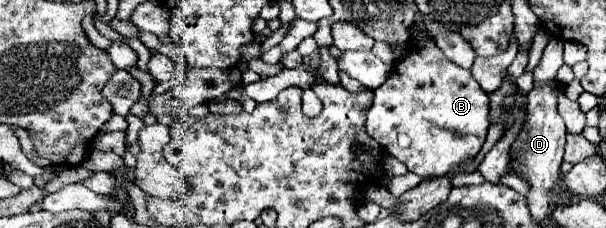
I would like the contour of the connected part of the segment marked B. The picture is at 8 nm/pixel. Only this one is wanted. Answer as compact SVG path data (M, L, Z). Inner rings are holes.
M412 26L410 30L410 50L400 58L392 70L392 76L374 90L376 100L374 106L368 110L366 118L366 134L374 138L390 156L398 158L406 168L422 178L430 176L444 176L464 164L470 158L476 158L476 154L482 150L482 144L486 140L488 132L488 94L480 88L480 84L472 78L470 70L462 70L460 66L454 66L438 46L428 40L416 40L414 32L418 28ZM404 136L410 140L408 146L404 146Z

